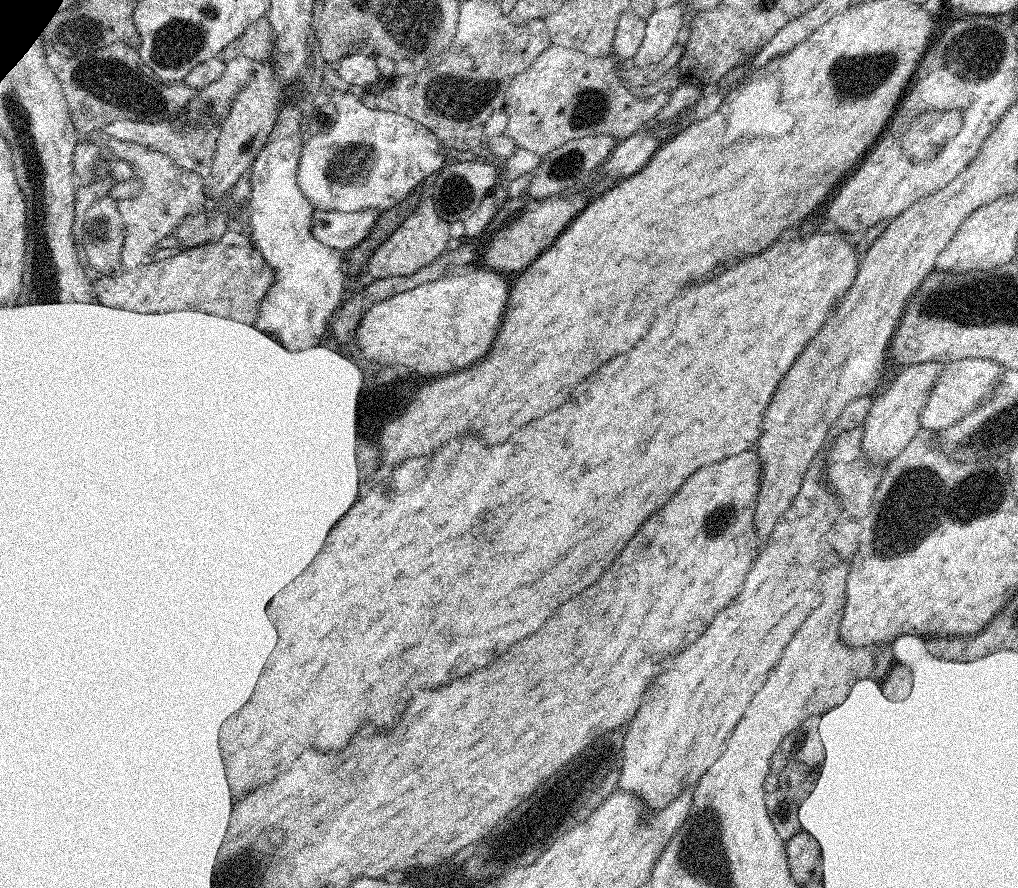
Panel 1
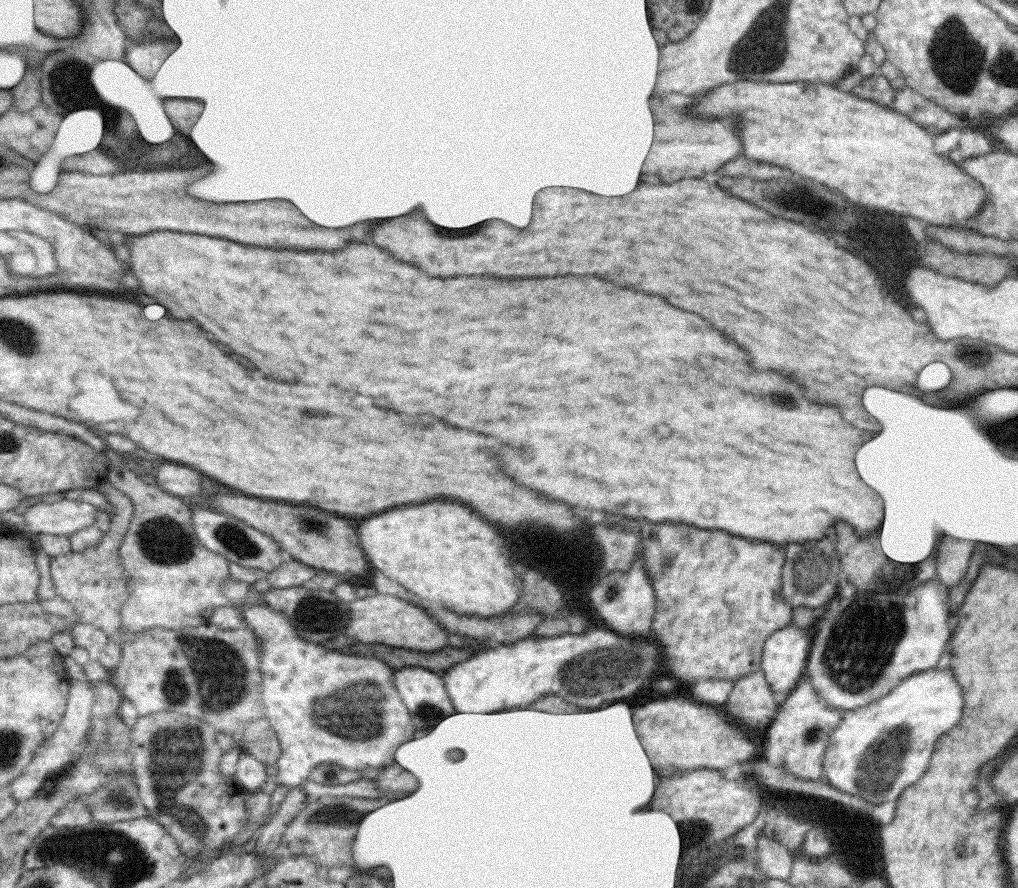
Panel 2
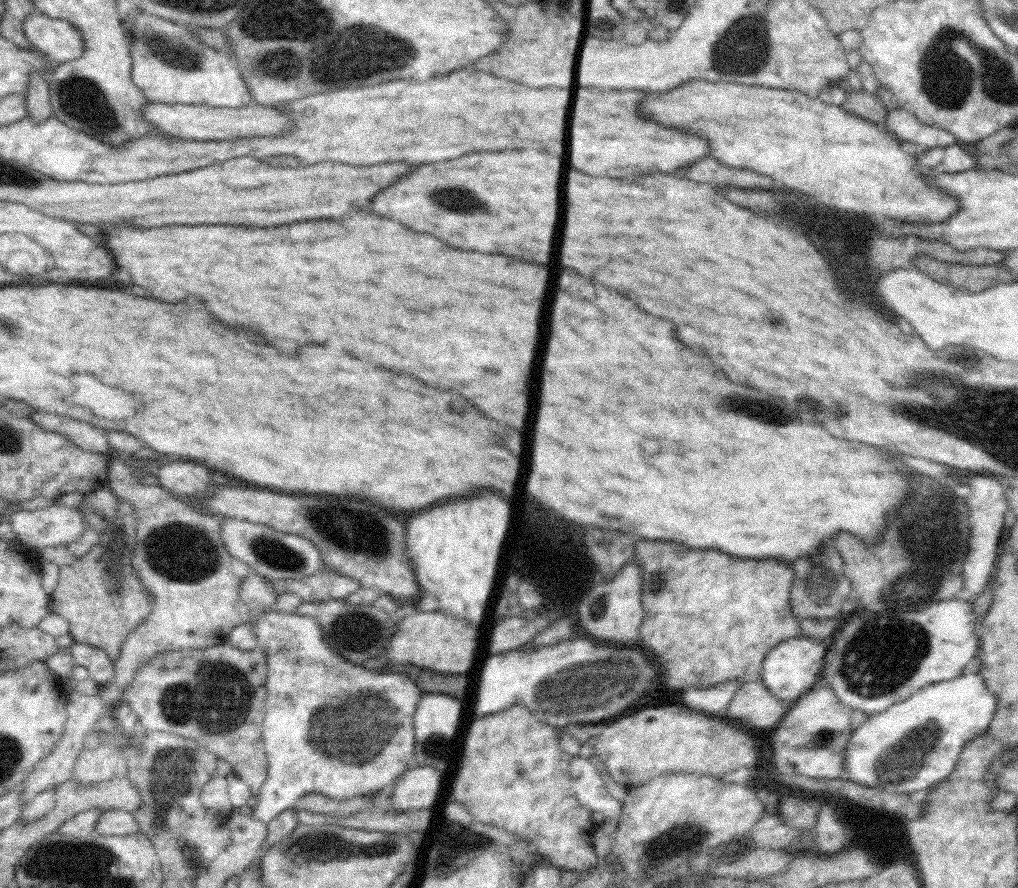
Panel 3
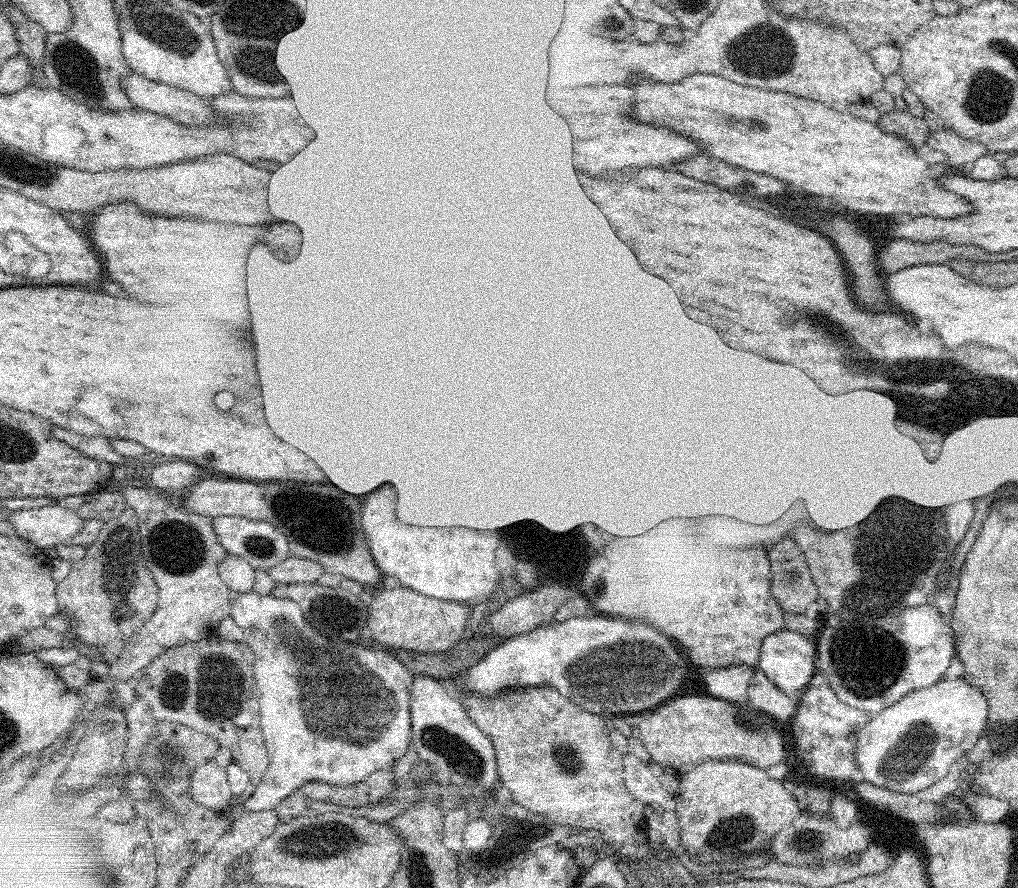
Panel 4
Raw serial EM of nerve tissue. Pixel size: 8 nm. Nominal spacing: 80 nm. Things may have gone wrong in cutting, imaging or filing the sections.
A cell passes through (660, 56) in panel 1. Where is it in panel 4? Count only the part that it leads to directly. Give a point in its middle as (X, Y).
(47, 526)

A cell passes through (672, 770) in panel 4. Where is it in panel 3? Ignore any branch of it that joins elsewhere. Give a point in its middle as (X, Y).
(659, 741)

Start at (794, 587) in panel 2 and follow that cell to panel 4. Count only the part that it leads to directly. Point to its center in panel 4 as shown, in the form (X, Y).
(794, 587)

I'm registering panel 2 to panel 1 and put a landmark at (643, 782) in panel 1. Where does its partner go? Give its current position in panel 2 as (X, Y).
(740, 140)

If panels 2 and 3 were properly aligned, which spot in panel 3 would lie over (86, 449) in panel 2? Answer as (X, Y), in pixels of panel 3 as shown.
(84, 451)

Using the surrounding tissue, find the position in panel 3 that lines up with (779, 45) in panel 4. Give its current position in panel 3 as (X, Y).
(754, 39)

